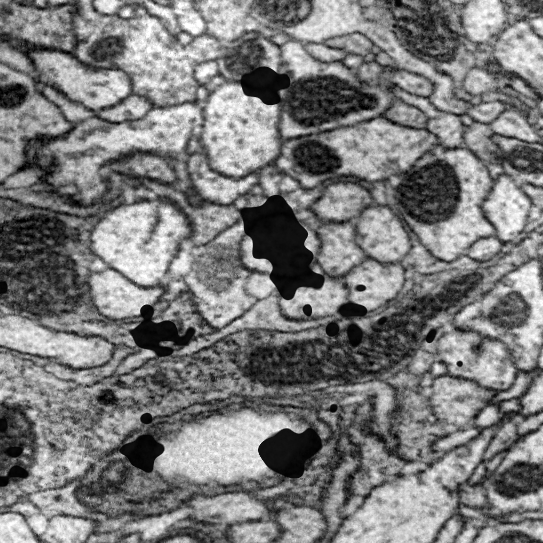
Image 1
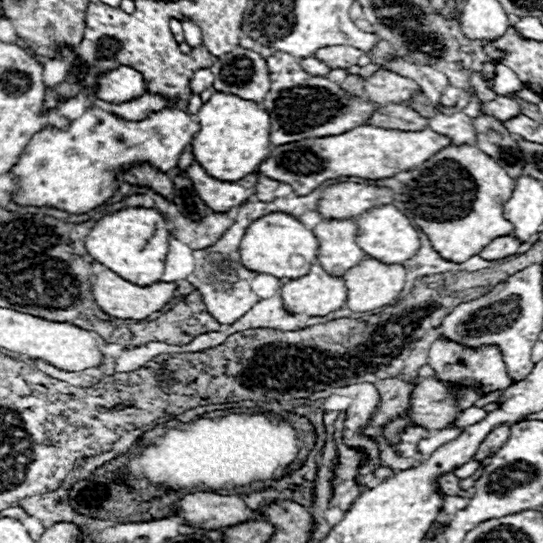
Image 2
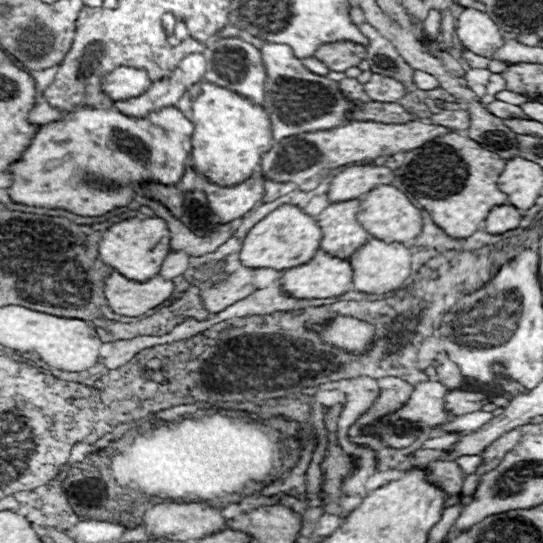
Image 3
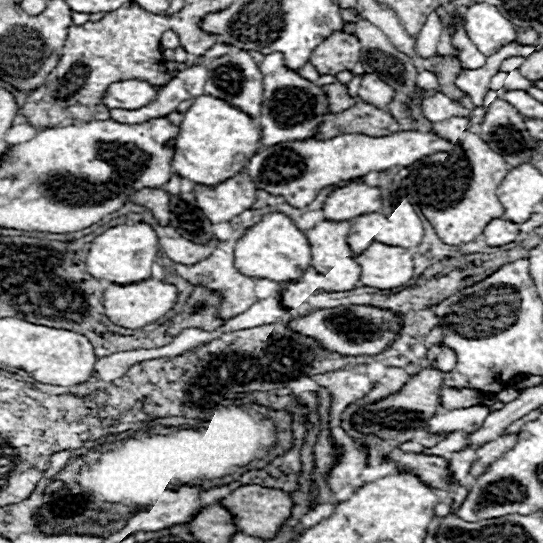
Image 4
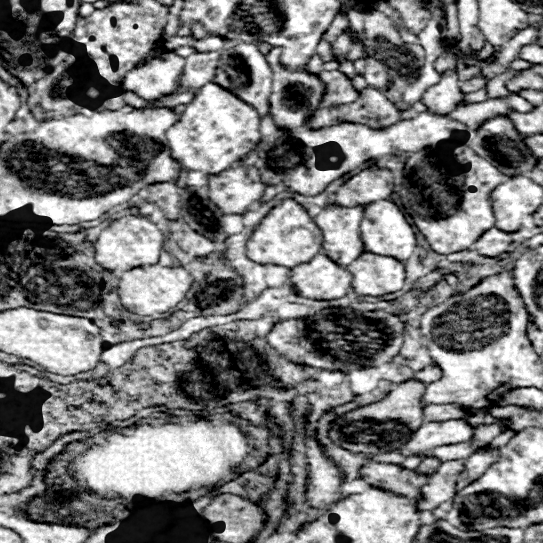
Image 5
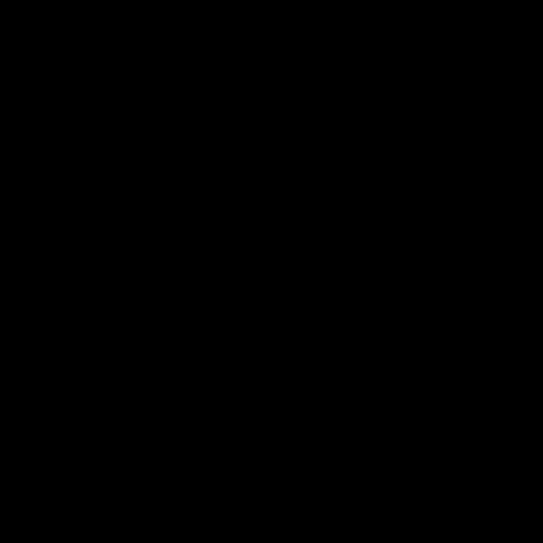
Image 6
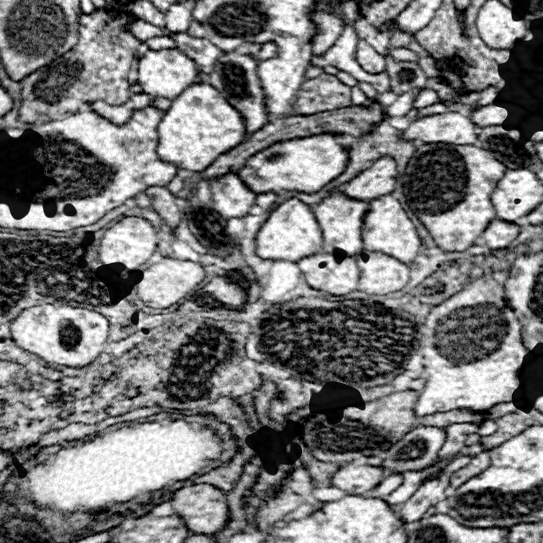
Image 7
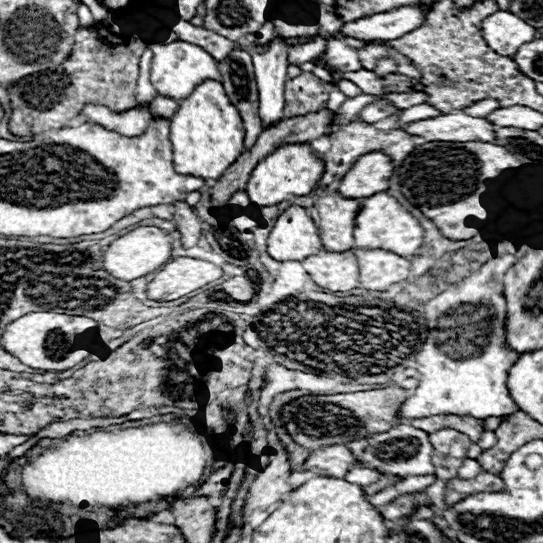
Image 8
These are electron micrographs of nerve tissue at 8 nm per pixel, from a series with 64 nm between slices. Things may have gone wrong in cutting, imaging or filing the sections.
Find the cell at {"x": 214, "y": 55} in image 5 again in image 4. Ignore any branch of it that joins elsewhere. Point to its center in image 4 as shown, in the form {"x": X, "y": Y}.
{"x": 189, "y": 84}

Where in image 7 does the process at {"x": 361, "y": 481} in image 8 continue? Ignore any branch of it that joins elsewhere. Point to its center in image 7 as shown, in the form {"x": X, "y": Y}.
{"x": 391, "y": 482}

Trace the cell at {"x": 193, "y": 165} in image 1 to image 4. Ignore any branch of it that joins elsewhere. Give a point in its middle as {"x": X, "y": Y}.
{"x": 221, "y": 203}

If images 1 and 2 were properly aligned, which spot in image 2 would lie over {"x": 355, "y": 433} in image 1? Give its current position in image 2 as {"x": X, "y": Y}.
{"x": 351, "y": 435}

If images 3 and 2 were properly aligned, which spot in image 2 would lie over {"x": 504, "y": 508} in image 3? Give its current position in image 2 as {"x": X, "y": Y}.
{"x": 490, "y": 517}

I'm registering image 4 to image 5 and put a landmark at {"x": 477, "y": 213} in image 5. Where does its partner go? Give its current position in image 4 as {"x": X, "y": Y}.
{"x": 486, "y": 202}

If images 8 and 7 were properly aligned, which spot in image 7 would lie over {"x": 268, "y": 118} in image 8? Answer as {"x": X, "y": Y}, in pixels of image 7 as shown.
{"x": 271, "y": 117}

